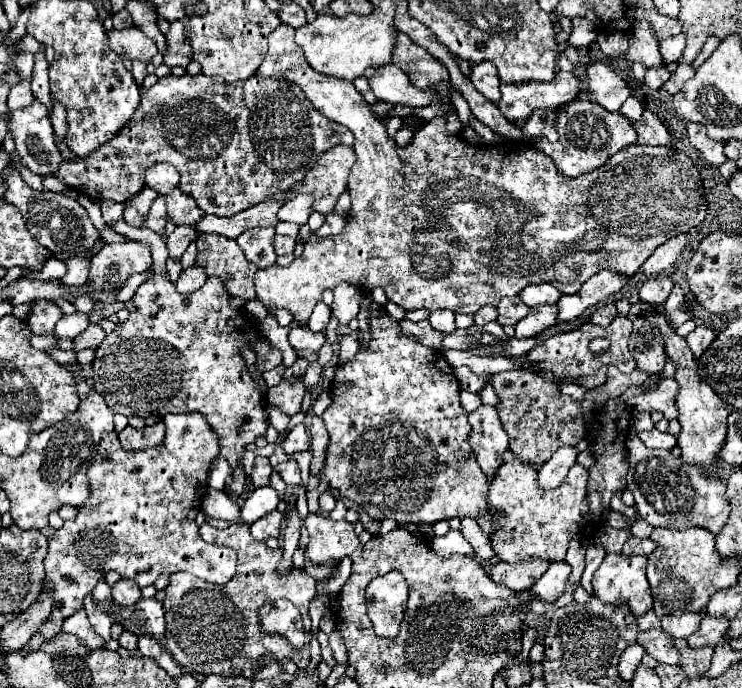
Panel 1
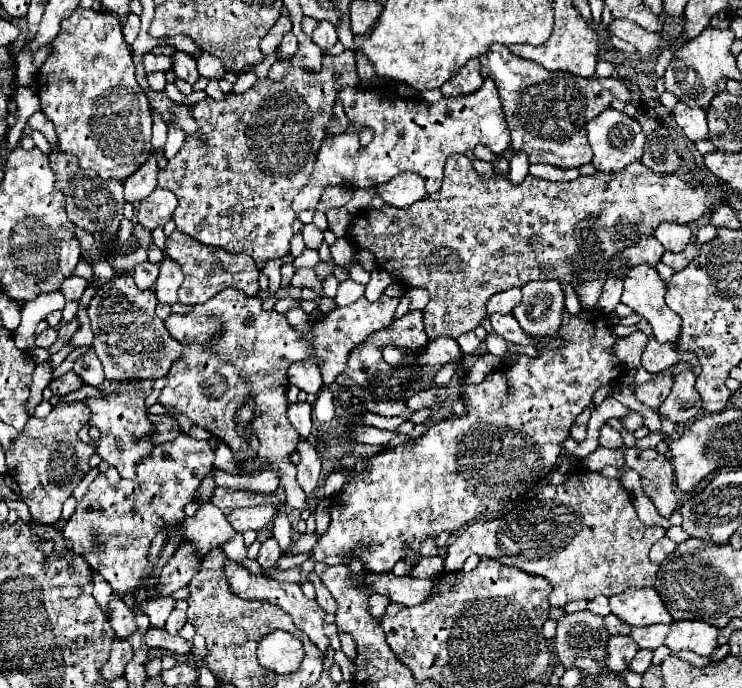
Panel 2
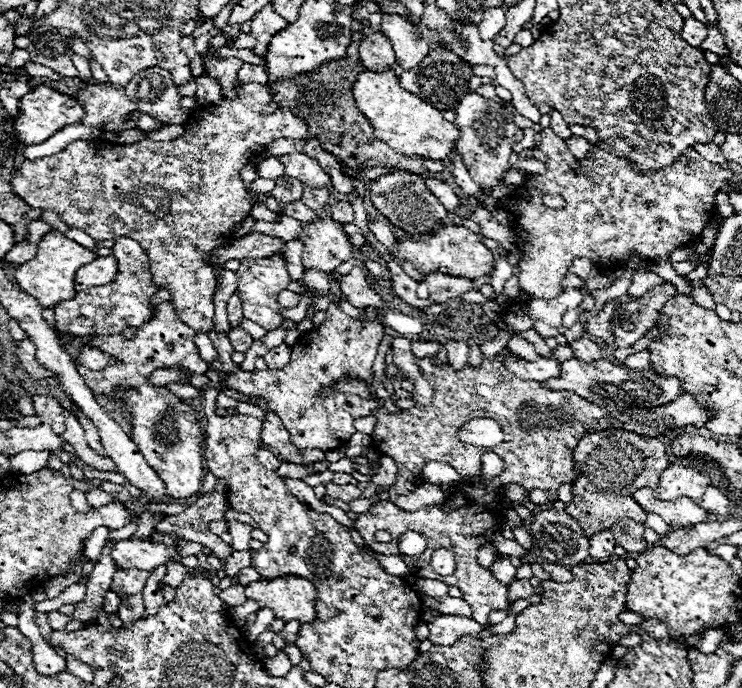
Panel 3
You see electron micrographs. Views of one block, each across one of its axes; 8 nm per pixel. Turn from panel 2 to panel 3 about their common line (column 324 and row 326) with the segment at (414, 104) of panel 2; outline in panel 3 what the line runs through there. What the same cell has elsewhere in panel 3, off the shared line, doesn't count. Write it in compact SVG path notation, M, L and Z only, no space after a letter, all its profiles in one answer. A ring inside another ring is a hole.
M162 302L154 308L154 316L150 318L150 322L138 326L132 340L126 340L122 334L78 336L64 346L74 362L84 346L98 346L100 350L106 350L106 354L114 354L114 358L118 358L116 364L106 366L98 372L92 372L82 364L76 364L76 370L84 376L94 394L114 400L116 406L120 406L122 414L132 420L130 434L134 444L142 450L146 462L162 478L166 492L176 500L188 500L202 490L206 474L202 450L204 432L198 420L198 410L164 386L154 386L150 382L150 374L164 366L184 366L196 374L204 374L208 370L208 364L200 358L194 336L196 332L176 316L172 302Z

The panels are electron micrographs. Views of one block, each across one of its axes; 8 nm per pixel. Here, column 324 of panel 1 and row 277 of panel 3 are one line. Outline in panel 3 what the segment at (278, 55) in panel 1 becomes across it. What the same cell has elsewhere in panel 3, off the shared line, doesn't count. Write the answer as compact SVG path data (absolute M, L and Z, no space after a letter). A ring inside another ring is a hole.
M110 254L110 256L98 256L94 262L78 268L74 284L76 284L76 292L80 290L88 290L92 286L104 286L116 280L118 274L118 260ZM276 254L274 258L260 258L260 260L244 258L240 262L240 268L236 270L236 276L240 280L238 294L240 294L240 300L242 300L244 316L248 320L260 324L266 330L278 328L282 324L282 318L278 314L278 310L282 308L278 304L278 294L292 282L290 276L288 276L288 272L286 272L286 260L280 254Z

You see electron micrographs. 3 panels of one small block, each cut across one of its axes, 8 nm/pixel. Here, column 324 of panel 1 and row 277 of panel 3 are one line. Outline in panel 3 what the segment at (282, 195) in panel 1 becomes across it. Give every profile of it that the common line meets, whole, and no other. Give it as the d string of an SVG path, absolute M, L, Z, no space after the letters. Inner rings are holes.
M238 82L236 90L236 100L226 100L222 92L220 102L190 110L184 122L184 134L170 142L140 140L134 144L112 144L104 140L76 140L58 154L24 160L12 178L12 190L32 208L56 212L68 228L82 230L94 240L108 240L122 234L138 240L150 258L152 282L158 288L164 286L170 290L170 302L180 320L198 332L208 332L214 324L212 294L216 278L214 270L204 262L204 256L232 240L234 226L250 216L256 198L270 212L282 212L282 202L274 200L274 196L252 196L240 178L240 170L268 142L274 142L274 138L302 138L308 130L306 122L296 118L288 108L278 108L274 114L262 116L262 108L272 102L268 86Z

